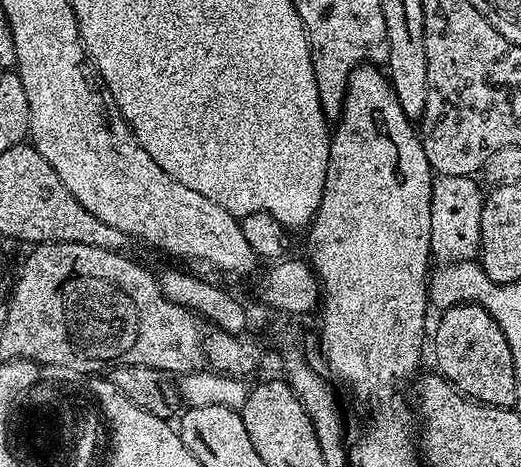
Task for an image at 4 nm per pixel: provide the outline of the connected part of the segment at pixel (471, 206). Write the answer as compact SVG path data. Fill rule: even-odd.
M437 176L431 194L431 242L430 253L438 261L457 264L461 260L473 260L481 250L481 202L483 188L476 184L473 176Z

